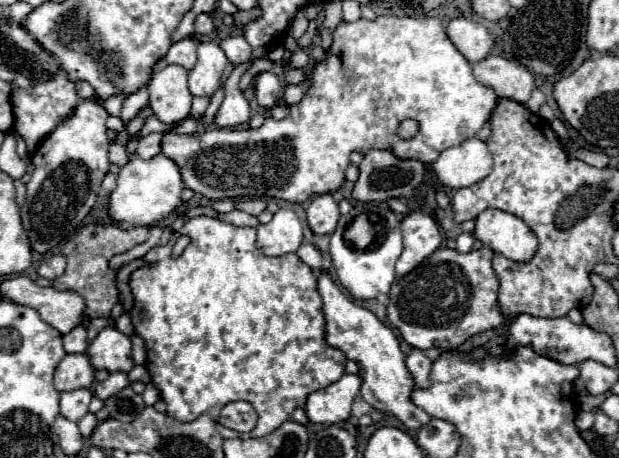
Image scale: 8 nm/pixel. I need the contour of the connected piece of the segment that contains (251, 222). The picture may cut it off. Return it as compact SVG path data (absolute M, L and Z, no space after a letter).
M233 209L231 213L221 213L219 219L227 221L227 223L233 223L237 227L257 227L259 225L259 221L253 215L245 213L245 211L239 211L239 209Z

